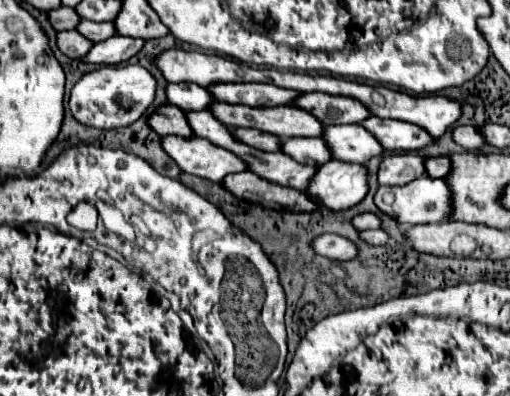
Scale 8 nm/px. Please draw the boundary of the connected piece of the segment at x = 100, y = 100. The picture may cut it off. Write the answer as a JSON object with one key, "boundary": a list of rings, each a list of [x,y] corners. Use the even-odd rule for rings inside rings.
{"boundary":[[[137,64],[125,66],[101,66],[97,70],[87,72],[71,90],[69,108],[77,120],[87,126],[115,130],[137,122],[153,104],[157,90],[157,80],[149,74],[147,68]]]}

